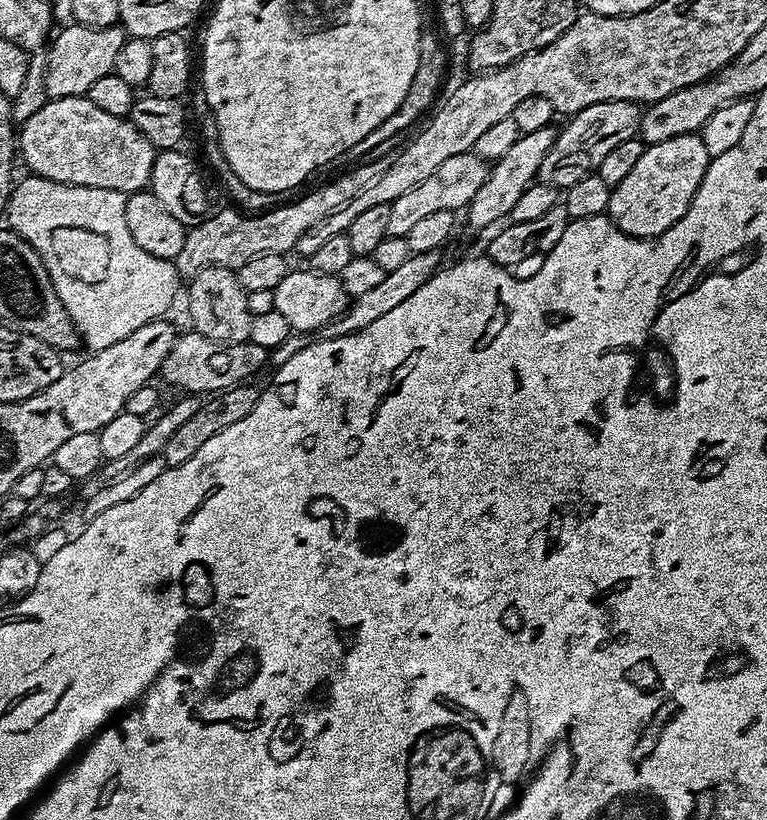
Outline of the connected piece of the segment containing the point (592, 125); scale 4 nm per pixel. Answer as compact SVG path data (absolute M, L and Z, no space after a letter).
M621 100L598 102L585 112L575 113L569 119L572 121L557 134L552 145L537 161L534 169L535 183L568 194L572 189L582 186L582 182L597 179L603 173L606 162L610 162L611 155L620 147L633 143L637 117L637 105Z

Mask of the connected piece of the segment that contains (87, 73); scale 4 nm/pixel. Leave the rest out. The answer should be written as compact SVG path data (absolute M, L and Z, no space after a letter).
M68 26L48 45L41 57L42 72L38 74L40 93L45 105L63 104L65 100L91 97L94 86L112 72L117 37L103 32Z

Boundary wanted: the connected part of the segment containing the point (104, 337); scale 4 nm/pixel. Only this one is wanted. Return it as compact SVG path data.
M44 174L41 177L29 188L21 190L12 208L10 224L19 235L38 246L42 258L46 258L50 266L50 274L62 298L97 345L118 342L126 338L130 330L142 326L142 322L171 313L179 300L181 303L186 288L185 273L173 257L150 254L146 246L138 246L138 242L134 242L134 234L130 234L130 229L126 227L121 193L113 188L74 184L70 180L61 180L59 176Z

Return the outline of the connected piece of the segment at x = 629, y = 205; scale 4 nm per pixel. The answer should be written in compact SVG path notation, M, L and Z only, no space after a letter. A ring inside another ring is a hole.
M700 138L666 142L666 146L645 151L634 174L613 191L606 217L608 223L625 239L637 242L668 236L690 214L694 198L706 178L709 159L709 150Z

